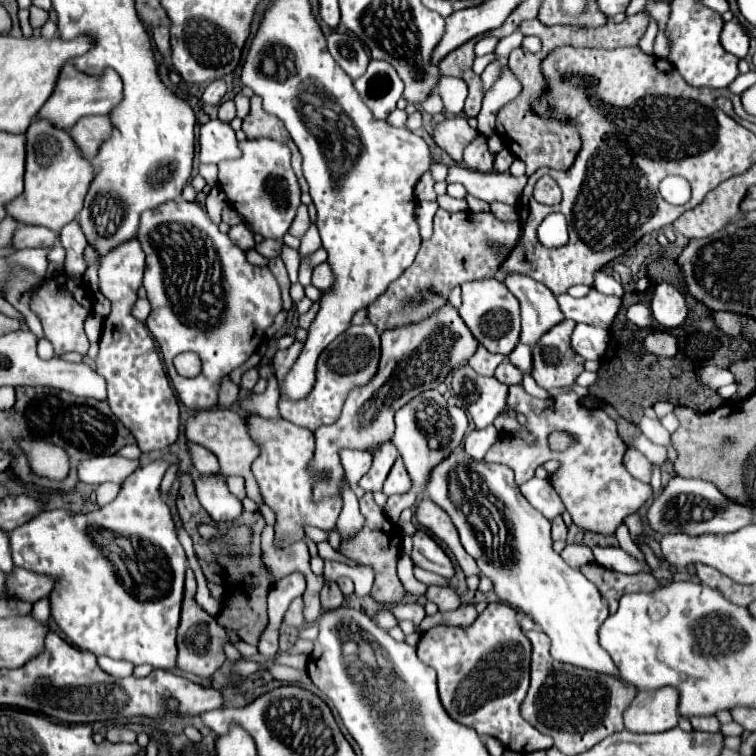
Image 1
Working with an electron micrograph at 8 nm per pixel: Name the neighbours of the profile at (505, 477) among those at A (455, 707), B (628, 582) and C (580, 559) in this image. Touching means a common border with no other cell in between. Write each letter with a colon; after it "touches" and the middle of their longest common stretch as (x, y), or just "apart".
A: touches (510, 606)
B: touches (596, 588)
C: touches (567, 562)

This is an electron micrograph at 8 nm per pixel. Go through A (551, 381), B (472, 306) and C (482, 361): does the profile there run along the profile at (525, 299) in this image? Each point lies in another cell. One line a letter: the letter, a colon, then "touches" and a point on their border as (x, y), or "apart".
A: touches (548, 330)
B: touches (518, 304)
C: apart

